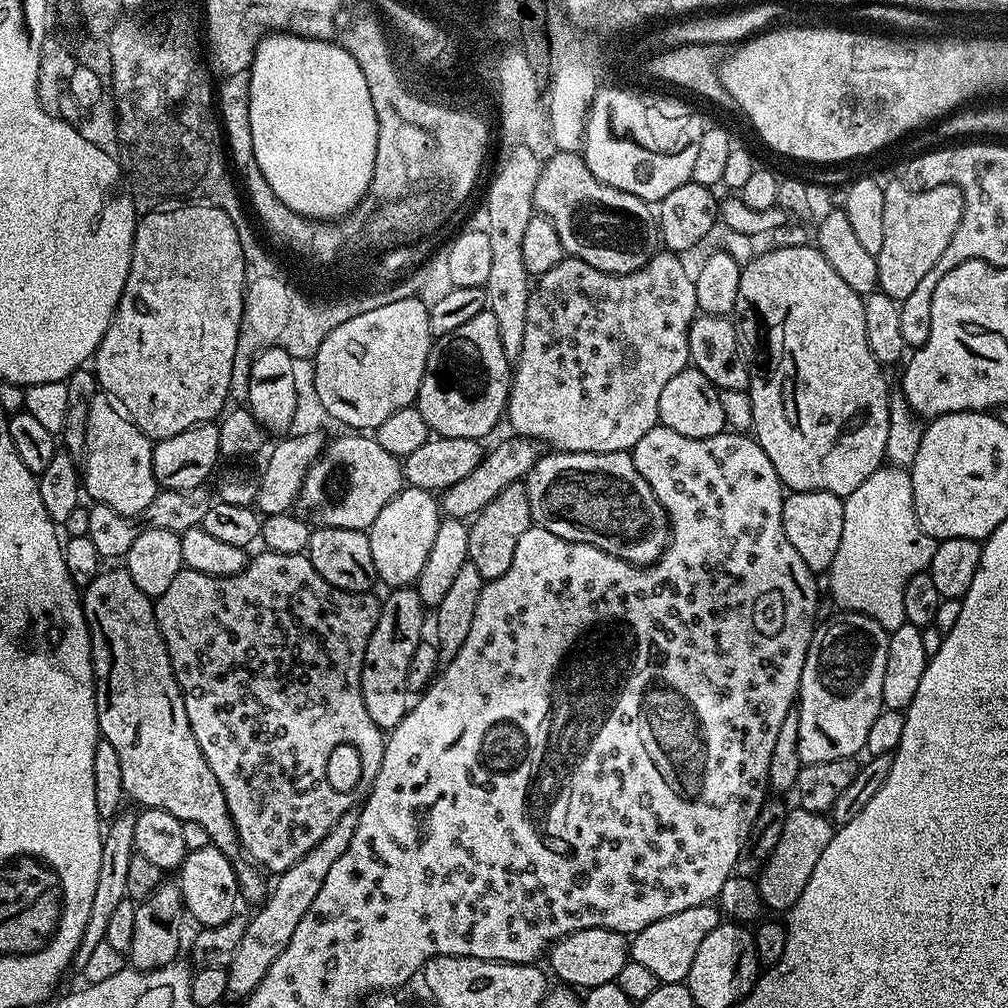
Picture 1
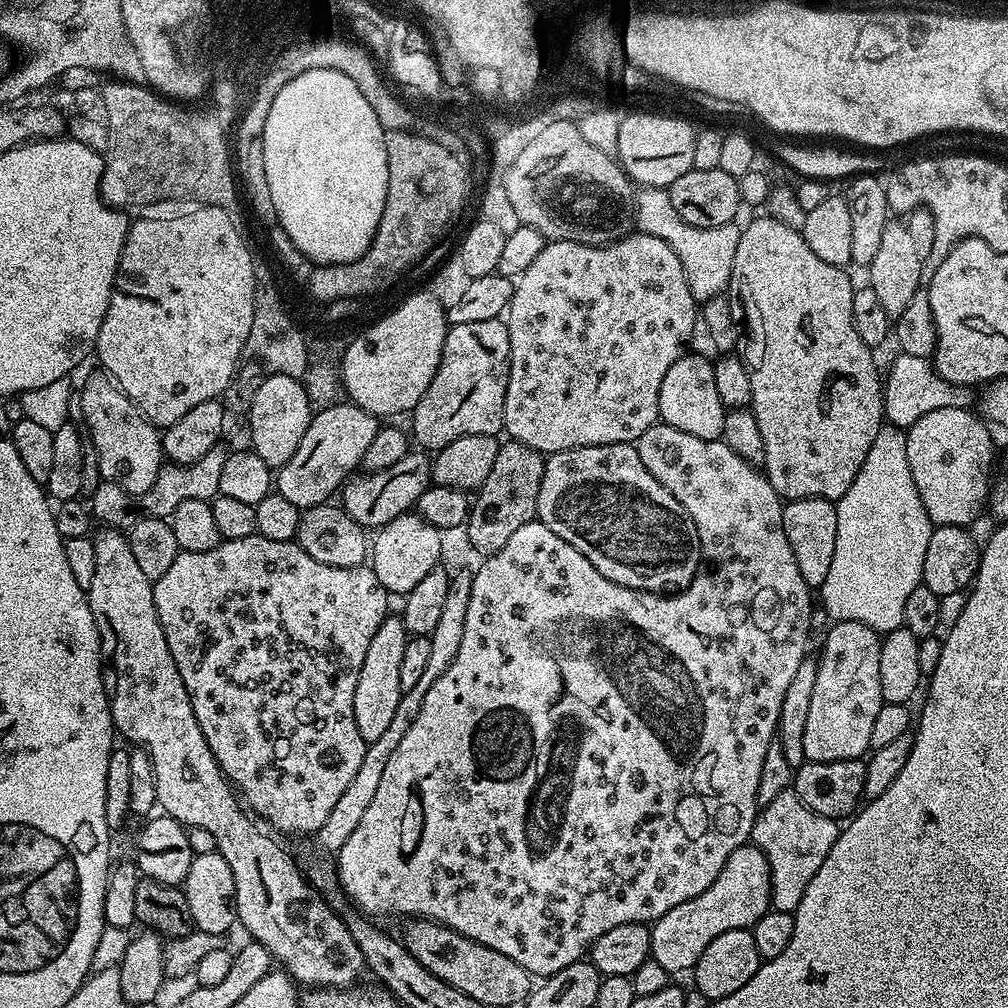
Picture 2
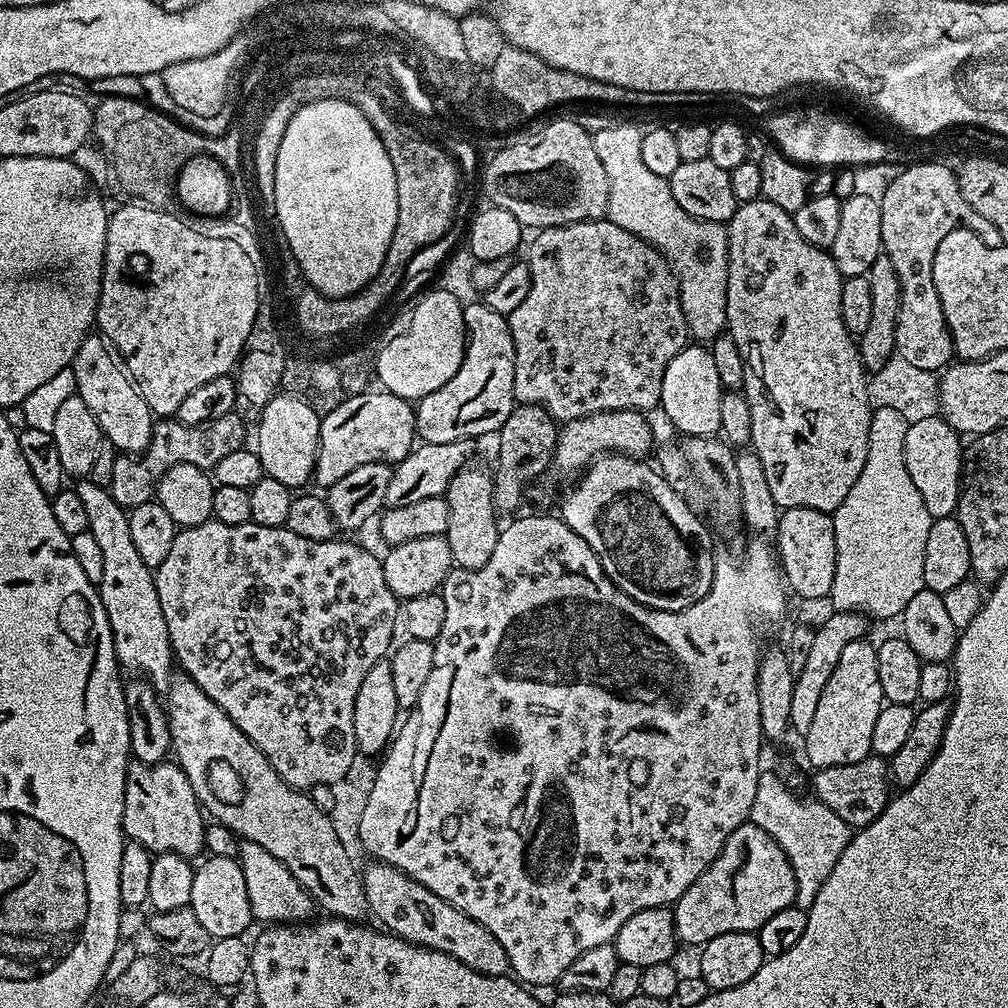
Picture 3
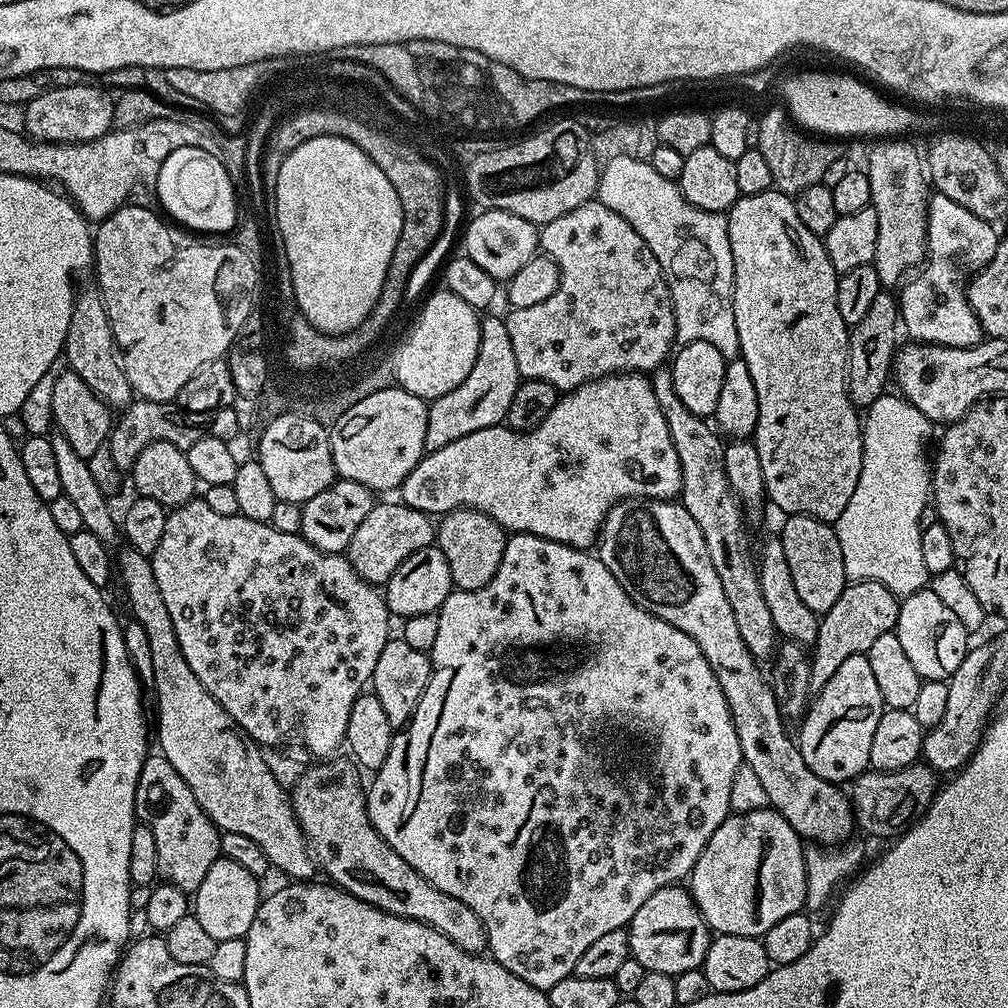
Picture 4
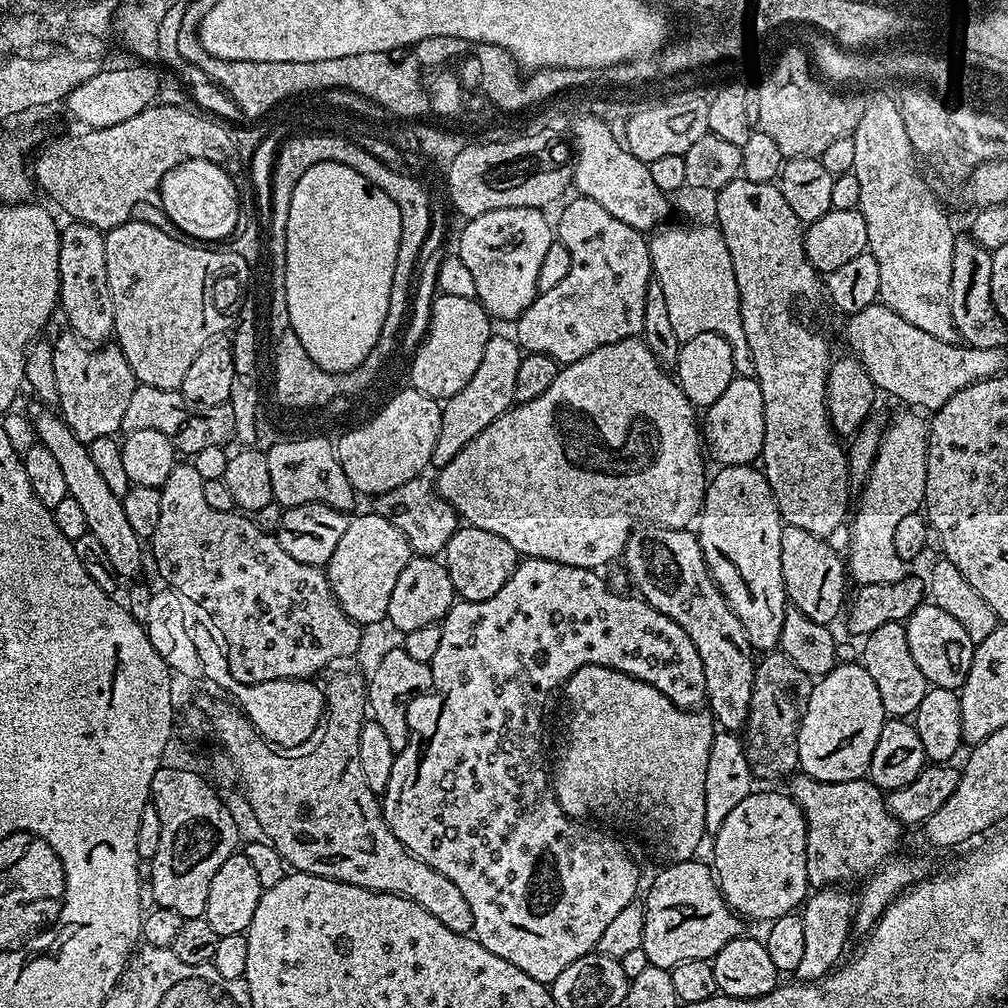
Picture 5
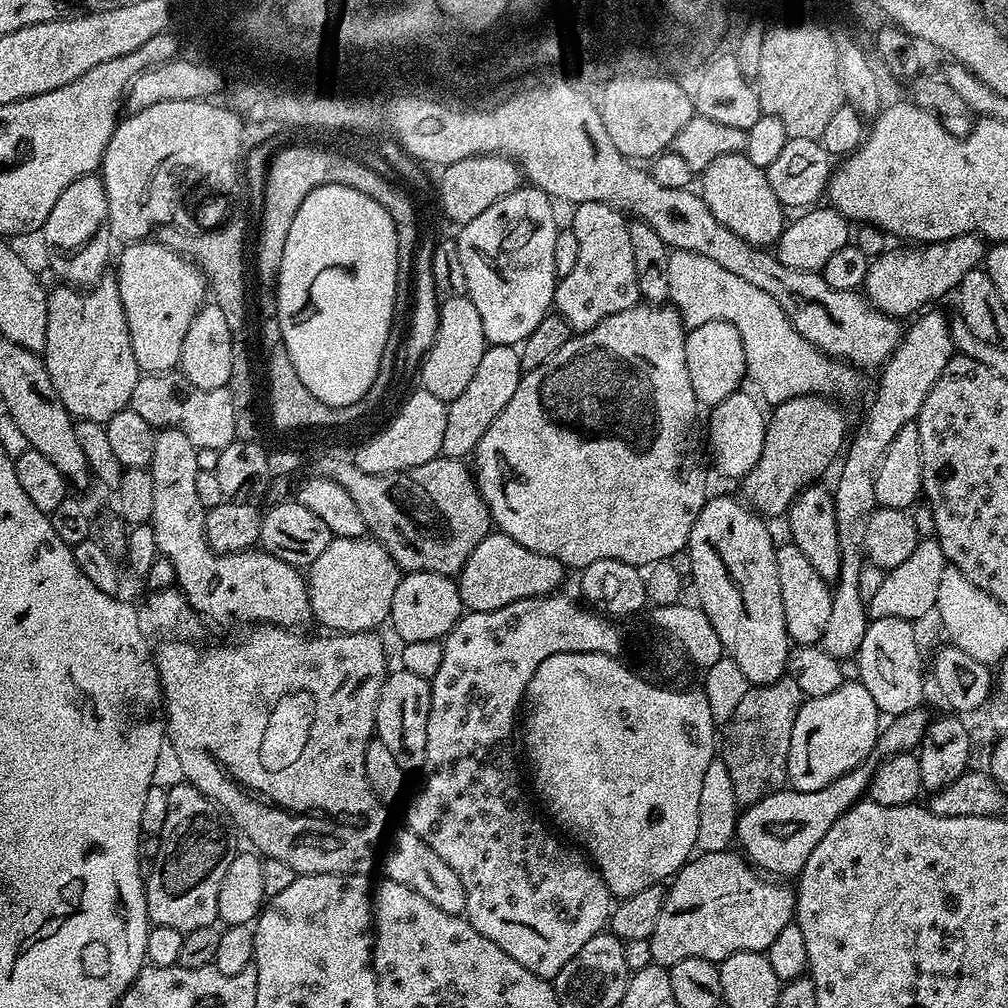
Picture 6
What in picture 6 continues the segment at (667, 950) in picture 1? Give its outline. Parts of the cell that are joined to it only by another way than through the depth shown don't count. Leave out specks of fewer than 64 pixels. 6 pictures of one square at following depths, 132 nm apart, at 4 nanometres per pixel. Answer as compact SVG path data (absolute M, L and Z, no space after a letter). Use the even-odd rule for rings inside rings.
M861 766L842 774L842 778L830 782L822 790L785 790L747 805L739 813L736 822L736 840L741 844L739 847L743 855L757 869L773 877L799 877L802 866L806 866L806 858L810 858L814 846L822 842L822 834L826 834L826 830L834 826L836 819L867 793L872 774L871 767Z

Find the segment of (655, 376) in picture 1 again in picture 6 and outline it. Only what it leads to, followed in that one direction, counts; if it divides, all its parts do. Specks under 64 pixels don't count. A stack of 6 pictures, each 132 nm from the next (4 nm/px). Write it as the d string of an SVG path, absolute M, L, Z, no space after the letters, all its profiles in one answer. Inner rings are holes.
M582 202L571 209L570 227L578 238L578 262L570 274L559 277L554 308L568 321L569 329L588 332L602 318L641 303L630 230L625 213L602 202Z

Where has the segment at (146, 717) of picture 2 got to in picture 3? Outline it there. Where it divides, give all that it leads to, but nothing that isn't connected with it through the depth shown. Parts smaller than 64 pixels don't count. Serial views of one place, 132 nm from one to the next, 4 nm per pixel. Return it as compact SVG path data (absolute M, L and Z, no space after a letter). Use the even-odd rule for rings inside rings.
M84 478L75 485L78 498L86 509L88 532L94 534L102 550L102 578L98 585L100 601L110 622L112 641L116 651L116 663L125 673L143 678L157 693L168 691L168 683L174 671L174 657L170 630L166 630L166 618L162 614L162 602L158 602L158 590L153 569L142 562L134 541L130 538L128 512L91 479ZM145 676L145 677L144 677ZM240 840L238 859L242 866L242 875L246 877L246 894L249 895L252 915L257 921L261 920L261 925L298 924L313 919L312 895L300 885L298 878L294 878L294 874L290 874L290 870L286 870L282 862L278 862L278 858L274 858L274 854L262 850L258 842Z

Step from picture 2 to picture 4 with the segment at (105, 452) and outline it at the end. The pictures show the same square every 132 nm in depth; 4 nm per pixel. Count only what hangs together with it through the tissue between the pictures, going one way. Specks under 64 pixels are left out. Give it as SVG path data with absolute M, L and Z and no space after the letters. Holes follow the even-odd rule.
M81 287L77 291L62 356L65 361L68 359L67 367L71 372L78 374L78 378L82 378L82 382L86 382L86 386L90 386L90 390L94 390L94 394L102 398L109 409L123 410L132 403L134 393L118 359L116 339L112 336L110 318L99 287Z

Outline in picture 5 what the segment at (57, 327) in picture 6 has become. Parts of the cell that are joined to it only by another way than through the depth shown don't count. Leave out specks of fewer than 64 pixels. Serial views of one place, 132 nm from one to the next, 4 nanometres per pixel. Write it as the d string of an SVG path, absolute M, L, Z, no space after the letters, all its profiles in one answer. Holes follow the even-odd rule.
M65 334L54 340L52 353L54 382L58 382L58 412L64 424L86 445L92 444L94 438L116 436L122 429L122 414L126 414L130 394L134 394L138 383L119 346L91 348Z

